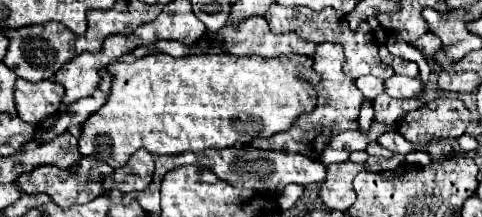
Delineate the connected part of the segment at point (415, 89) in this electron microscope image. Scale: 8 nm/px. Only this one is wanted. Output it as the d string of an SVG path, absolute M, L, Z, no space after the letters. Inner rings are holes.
M392 76L386 80L386 94L392 98L416 98L424 90L424 84L420 78L408 78L408 76Z

